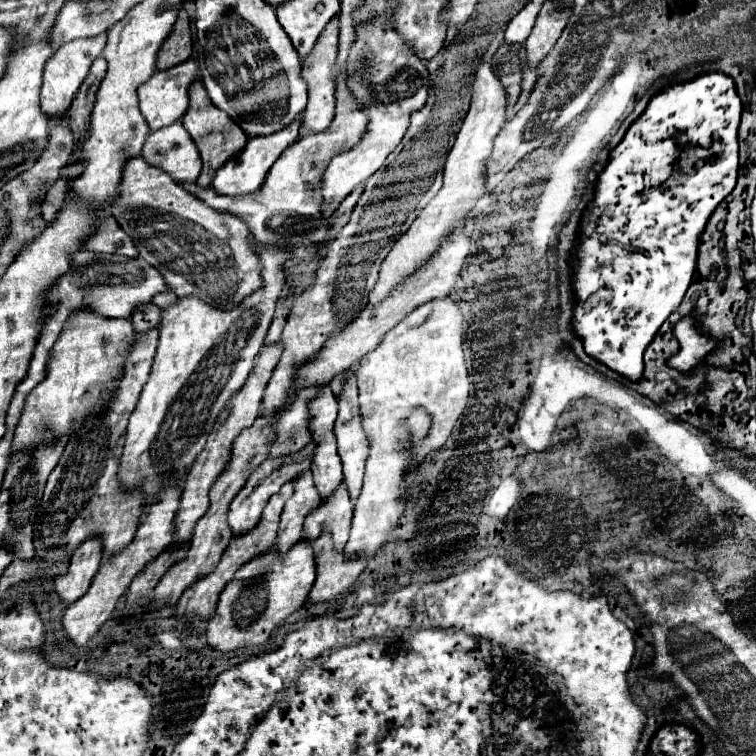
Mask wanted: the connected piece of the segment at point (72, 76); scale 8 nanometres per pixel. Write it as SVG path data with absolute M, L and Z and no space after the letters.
M106 32L94 38L82 38L82 40L68 42L54 52L54 56L46 62L44 84L42 84L42 110L48 116L58 116L70 106L74 94L78 92L78 86L82 84L82 80L86 78L86 72L90 70L90 64L102 54L104 46L106 46Z

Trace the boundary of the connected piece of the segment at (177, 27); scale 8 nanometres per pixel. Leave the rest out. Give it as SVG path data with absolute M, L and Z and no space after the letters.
M182 10L178 14L178 20L170 32L170 36L166 38L164 46L158 52L158 70L166 70L172 68L184 60L190 58L192 54L192 34L190 34L190 20L188 16L184 16L186 12Z

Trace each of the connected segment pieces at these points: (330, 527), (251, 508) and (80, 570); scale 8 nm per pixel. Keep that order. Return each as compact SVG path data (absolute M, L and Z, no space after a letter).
M342 484L322 506L311 512L304 522L304 541L312 544L320 534L328 532L334 544L334 550L342 552L348 542L352 520L352 504L348 498L348 490Z
M310 444L312 446L312 454L308 452L302 460L290 460L286 464L280 464L278 468L272 468L270 472L254 472L248 482L244 484L244 488L234 496L232 504L230 504L230 510L228 510L228 524L230 524L230 530L232 530L232 538L236 538L238 534L248 534L248 530L254 530L254 526L258 526L260 522L260 514L266 506L266 502L270 500L272 494L276 494L288 480L294 480L298 474L302 474L304 470L310 468L312 464L312 456L316 452L316 444Z
M88 538L88 542L84 542L72 554L66 576L60 576L54 580L56 596L66 606L74 604L78 598L82 598L86 594L100 564L102 564L102 546L96 538Z

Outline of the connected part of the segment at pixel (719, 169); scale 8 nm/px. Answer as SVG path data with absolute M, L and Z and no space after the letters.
M704 74L694 78L692 82L686 84L678 84L672 88L666 88L664 92L660 92L658 96L654 96L648 104L648 108L644 110L644 114L628 128L626 136L622 138L622 142L610 152L610 162L604 168L604 172L598 178L596 184L596 196L592 200L592 204L586 208L586 212L582 214L582 224L580 224L580 246L574 254L572 260L572 268L574 268L574 294L578 298L576 310L574 310L574 332L582 338L584 342L584 350L596 358L598 362L606 364L610 370L638 380L642 376L644 370L644 362L642 362L642 354L646 350L646 346L652 342L654 334L658 332L658 328L664 324L664 320L680 306L690 282L692 282L692 274L694 274L694 266L696 266L696 256L698 256L698 242L702 236L702 230L706 228L706 222L710 218L710 214L716 210L716 206L732 192L732 188L736 186L736 176L738 176L738 124L740 124L740 112L742 112L742 102L736 94L734 88L734 80L724 76L724 74Z

